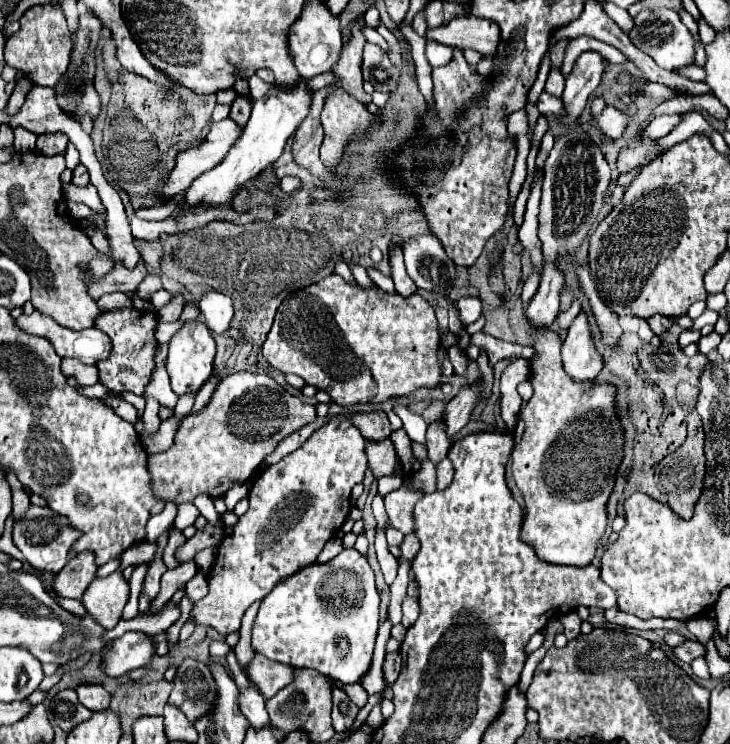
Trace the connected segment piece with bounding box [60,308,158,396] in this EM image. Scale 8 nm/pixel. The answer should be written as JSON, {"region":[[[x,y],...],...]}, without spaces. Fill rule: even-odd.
{"region":[[[118,308],[118,310],[106,310],[98,314],[98,320],[94,320],[94,326],[102,330],[110,342],[112,342],[112,352],[110,358],[100,360],[96,366],[82,364],[78,360],[62,360],[62,374],[76,378],[80,386],[92,386],[98,382],[100,374],[100,384],[108,388],[110,394],[122,394],[122,392],[134,392],[138,396],[144,396],[144,390],[152,378],[152,372],[156,368],[154,354],[158,348],[158,342],[154,340],[154,324],[158,324],[158,312],[154,310],[138,310],[138,308]]]}

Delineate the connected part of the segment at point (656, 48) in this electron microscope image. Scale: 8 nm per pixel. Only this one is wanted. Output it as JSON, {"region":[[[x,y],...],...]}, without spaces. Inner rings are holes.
{"region":[[[642,10],[638,16],[634,16],[634,28],[628,36],[638,50],[646,52],[658,66],[666,70],[678,70],[682,66],[694,64],[694,36],[680,22],[680,16],[674,10]]]}

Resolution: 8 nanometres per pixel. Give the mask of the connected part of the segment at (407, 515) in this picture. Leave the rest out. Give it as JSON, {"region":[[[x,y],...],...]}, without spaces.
{"region":[[[402,484],[402,488],[390,492],[390,494],[384,498],[390,524],[392,524],[396,530],[400,530],[400,532],[414,532],[412,510],[414,510],[414,504],[416,504],[420,498],[422,498],[422,492],[410,490],[410,488],[406,488],[406,484]]]}

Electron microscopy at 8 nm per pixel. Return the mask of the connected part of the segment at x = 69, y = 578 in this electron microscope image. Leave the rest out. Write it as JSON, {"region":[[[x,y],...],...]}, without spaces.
{"region":[[[82,552],[80,556],[72,558],[62,572],[56,574],[54,578],[54,590],[58,596],[64,598],[82,598],[86,586],[94,580],[96,574],[96,562],[92,552]]]}

